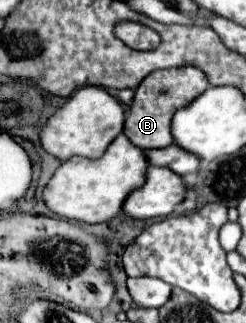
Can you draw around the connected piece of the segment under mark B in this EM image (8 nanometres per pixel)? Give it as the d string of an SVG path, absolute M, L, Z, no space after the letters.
M182 66L182 68L168 68L168 70L156 70L150 76L142 80L142 84L136 88L134 100L128 108L126 122L124 122L124 134L132 144L136 144L142 150L148 148L164 148L172 144L170 136L170 118L172 114L190 104L196 96L200 96L208 88L208 80L202 70L194 66Z

